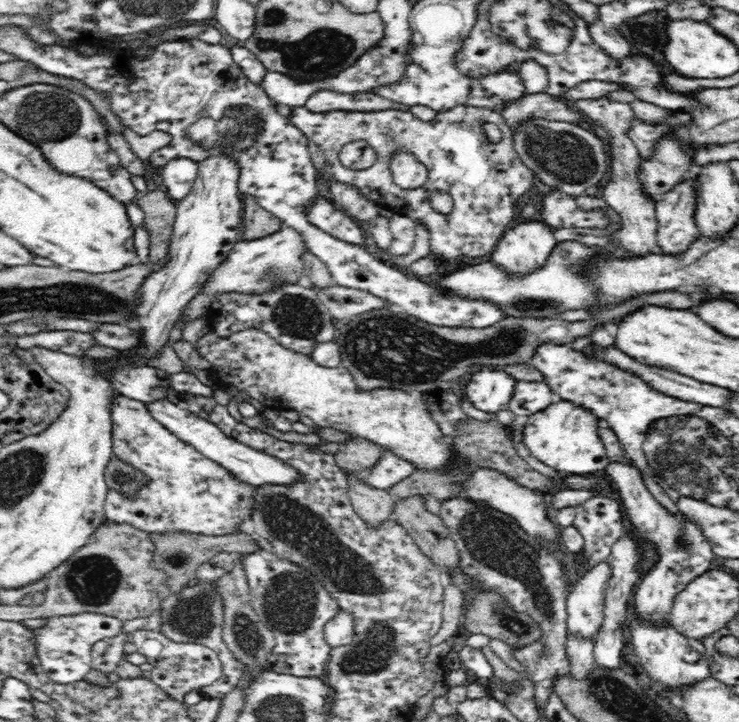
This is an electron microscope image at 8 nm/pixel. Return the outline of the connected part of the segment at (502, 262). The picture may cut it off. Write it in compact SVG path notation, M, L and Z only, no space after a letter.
M534 218L522 220L503 234L490 260L508 275L519 277L540 268L556 244L554 230L550 225Z

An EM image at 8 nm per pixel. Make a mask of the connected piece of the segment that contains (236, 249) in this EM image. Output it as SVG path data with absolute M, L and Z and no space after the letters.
M280 228L278 232L270 233L270 236L258 238L258 240L241 241L234 244L226 260L212 271L202 289L185 306L184 316L189 321L197 319L209 313L212 299L223 292L240 292L264 294L283 284L294 284L304 275L304 265L301 255L306 254L306 242L293 228Z

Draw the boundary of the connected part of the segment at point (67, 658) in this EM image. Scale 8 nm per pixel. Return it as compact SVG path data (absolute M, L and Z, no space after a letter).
M82 612L70 616L48 616L43 627L34 630L37 657L43 671L52 683L71 684L84 680L92 667L91 653L94 643L118 636L124 626L123 620L97 612Z

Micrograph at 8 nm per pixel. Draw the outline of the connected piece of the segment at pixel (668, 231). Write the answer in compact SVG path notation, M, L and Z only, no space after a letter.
M689 176L655 204L657 240L662 254L682 254L700 238L694 219L696 178Z

